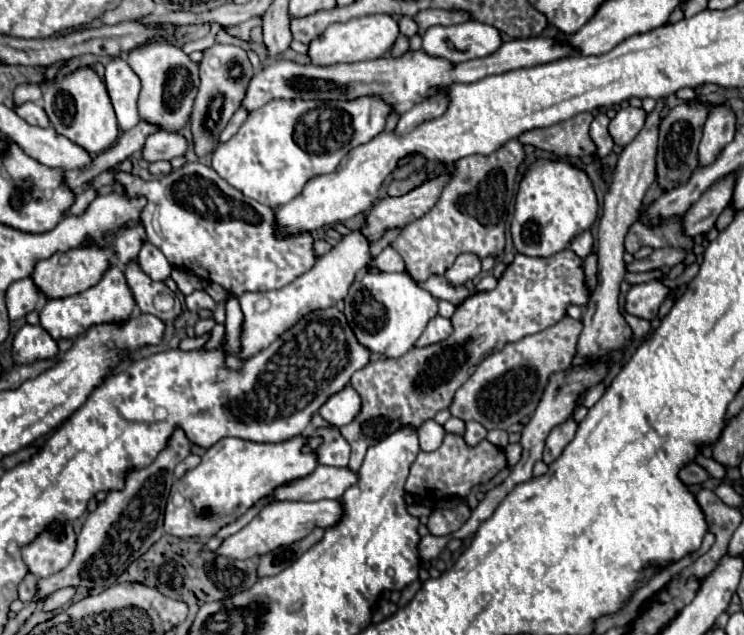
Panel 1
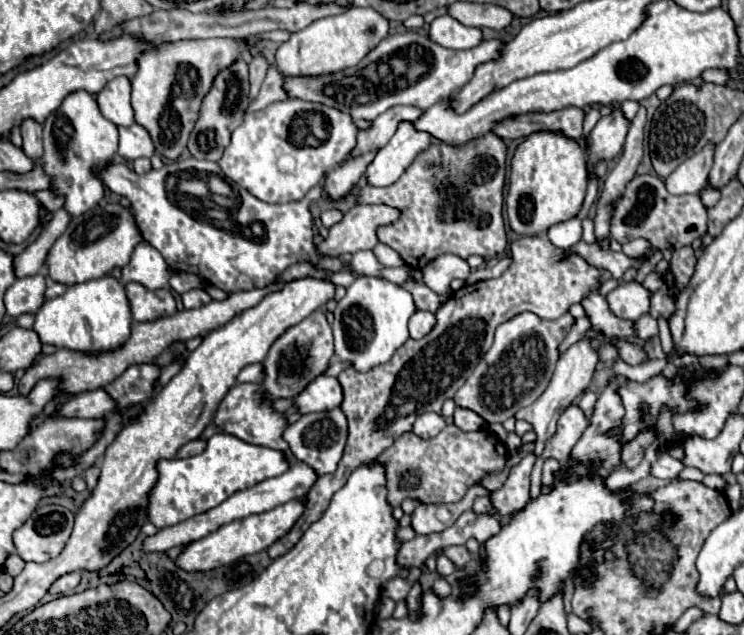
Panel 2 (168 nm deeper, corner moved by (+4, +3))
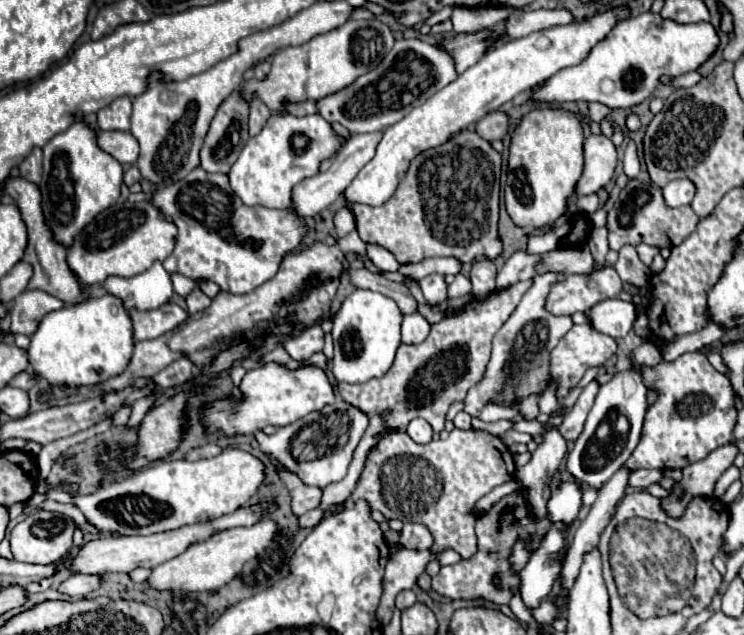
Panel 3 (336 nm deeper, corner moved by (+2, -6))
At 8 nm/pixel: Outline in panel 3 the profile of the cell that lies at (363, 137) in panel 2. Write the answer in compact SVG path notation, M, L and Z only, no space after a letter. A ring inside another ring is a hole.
M381 133L353 135L353 137L343 145L343 149L337 153L337 157L333 159L329 171L317 173L315 177L305 179L303 183L299 183L299 185L293 189L293 209L295 209L301 217L311 217L311 215L327 209L329 205L333 205L335 199L345 193L345 187L349 187L349 183L357 177L357 171L361 171L361 167L365 167L365 163L369 163L369 159L373 159L379 141L381 141Z

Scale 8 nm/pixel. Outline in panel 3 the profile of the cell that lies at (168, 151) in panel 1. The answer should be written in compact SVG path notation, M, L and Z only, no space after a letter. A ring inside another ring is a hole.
M99 131L97 133L99 147L105 149L109 155L113 155L119 163L135 165L137 163L137 139L133 139L131 133L125 131Z

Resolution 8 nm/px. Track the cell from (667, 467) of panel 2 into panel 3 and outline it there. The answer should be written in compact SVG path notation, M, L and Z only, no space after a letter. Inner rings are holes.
M637 469L631 473L629 477L629 485L631 487L639 487L639 489L645 489L653 483L659 483L665 475L661 471L649 471L649 469Z

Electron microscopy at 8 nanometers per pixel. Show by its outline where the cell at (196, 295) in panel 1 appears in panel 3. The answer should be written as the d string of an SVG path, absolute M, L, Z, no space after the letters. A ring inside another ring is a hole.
M195 289L193 293L189 293L187 297L187 309L189 309L189 313L193 315L193 313L197 313L197 311L203 311L203 309L207 309L209 305L211 305L211 299L207 297L207 295L203 295L201 293L201 289Z

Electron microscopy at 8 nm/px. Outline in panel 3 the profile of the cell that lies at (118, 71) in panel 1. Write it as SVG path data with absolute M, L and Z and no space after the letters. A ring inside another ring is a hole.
M117 97L111 105L103 107L97 113L97 127L101 131L109 129L129 131L129 111L131 111L131 97Z

